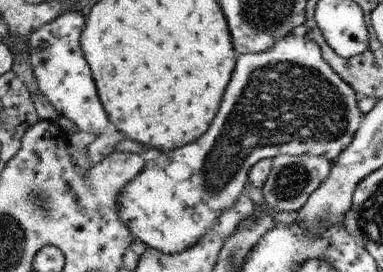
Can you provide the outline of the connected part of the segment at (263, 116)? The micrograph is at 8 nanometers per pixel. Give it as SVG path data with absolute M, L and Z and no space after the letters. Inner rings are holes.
M303 29L276 41L276 45L264 53L238 55L232 75L226 91L228 97L224 95L224 109L220 109L216 123L212 123L198 141L148 160L143 173L120 197L120 215L124 223L136 237L160 253L182 253L205 237L220 213L230 209L245 192L249 172L259 161L279 155L315 155L334 162L350 147L365 119L358 108L355 90L324 61L320 47Z

